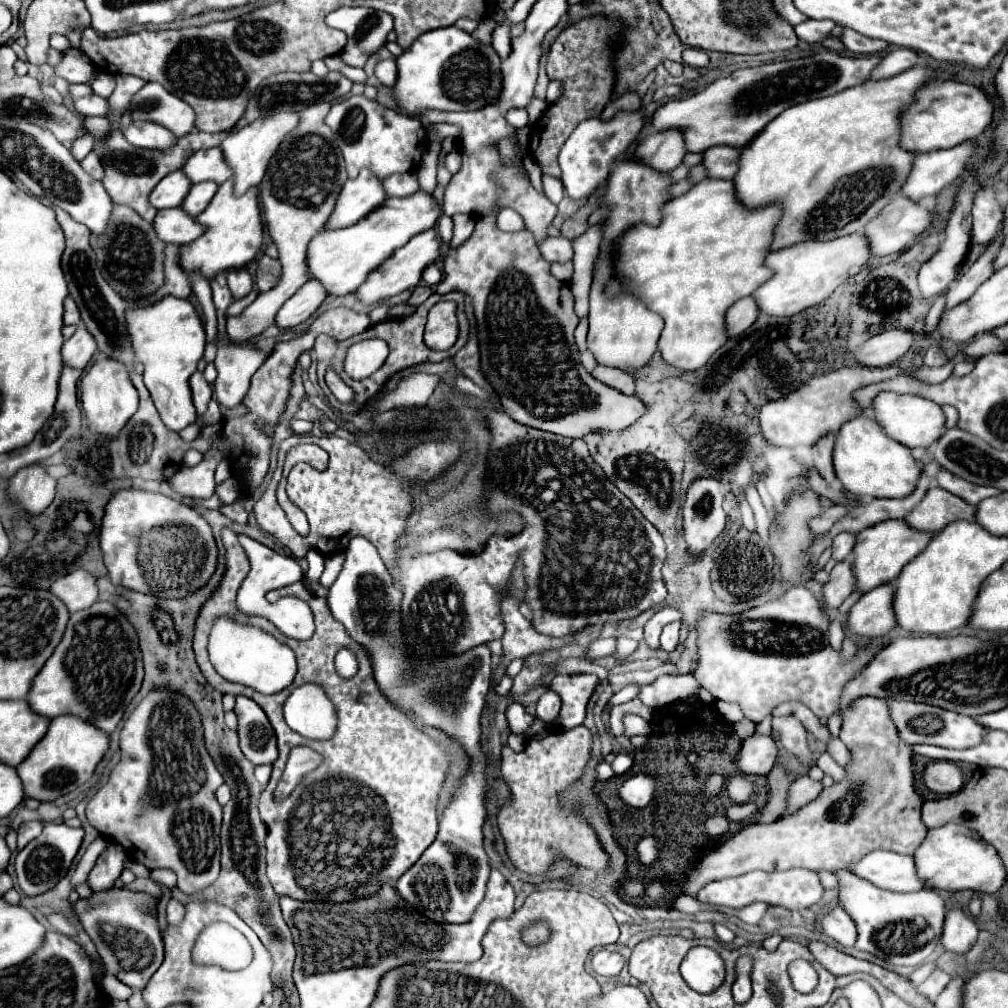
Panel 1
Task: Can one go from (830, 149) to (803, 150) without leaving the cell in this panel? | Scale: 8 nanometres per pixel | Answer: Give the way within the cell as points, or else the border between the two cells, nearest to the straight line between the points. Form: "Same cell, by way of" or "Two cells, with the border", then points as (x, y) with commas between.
Same cell, by way of (816, 151)

